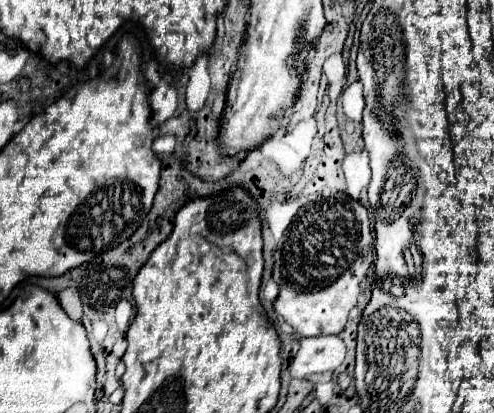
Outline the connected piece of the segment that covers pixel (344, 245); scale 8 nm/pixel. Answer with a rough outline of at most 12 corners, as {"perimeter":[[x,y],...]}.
{"perimeter":[[337,192],[275,250],[275,312],[339,334],[373,264],[369,212]]}

